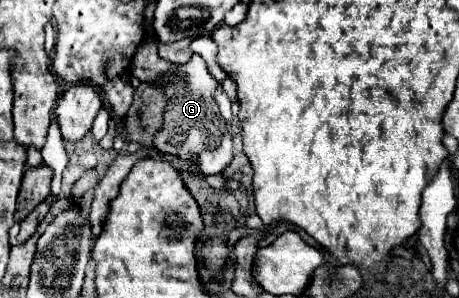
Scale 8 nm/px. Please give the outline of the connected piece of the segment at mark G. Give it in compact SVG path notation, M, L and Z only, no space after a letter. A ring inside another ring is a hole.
M146 41L138 47L134 59L132 59L132 73L140 79L140 81L158 81L164 87L166 97L170 99L168 111L164 115L164 129L160 133L156 133L154 137L154 147L158 147L162 153L170 153L176 155L184 161L196 161L196 169L208 177L208 175L218 175L222 173L234 153L234 145L232 145L232 135L228 131L226 121L222 119L218 105L212 97L214 89L218 87L218 81L208 73L206 63L200 55L194 55L186 65L182 65L182 71L186 73L186 79L174 79L170 75L172 65L168 61L164 61L162 57L158 57L158 49L156 49L156 41Z

